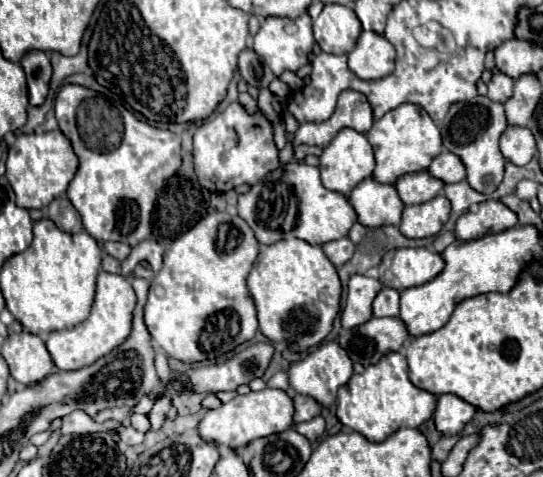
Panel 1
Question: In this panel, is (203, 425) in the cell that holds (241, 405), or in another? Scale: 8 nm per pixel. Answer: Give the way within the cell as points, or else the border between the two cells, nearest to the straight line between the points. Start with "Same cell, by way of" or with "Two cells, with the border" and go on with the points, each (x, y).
Same cell, by way of (223, 419)

